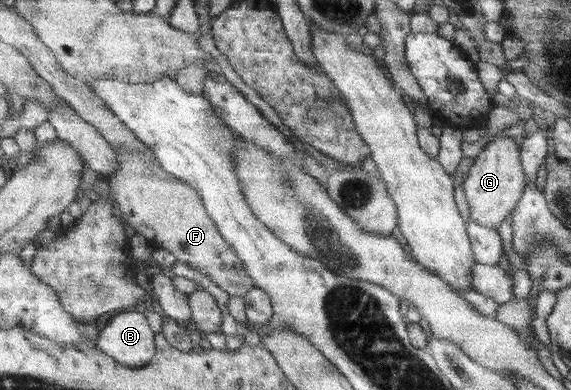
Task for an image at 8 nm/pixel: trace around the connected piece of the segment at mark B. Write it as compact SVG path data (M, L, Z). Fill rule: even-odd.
M131 310L121 312L109 319L107 325L100 331L96 345L118 362L132 368L141 368L153 361L156 356L156 333L151 331L151 325L143 312Z

